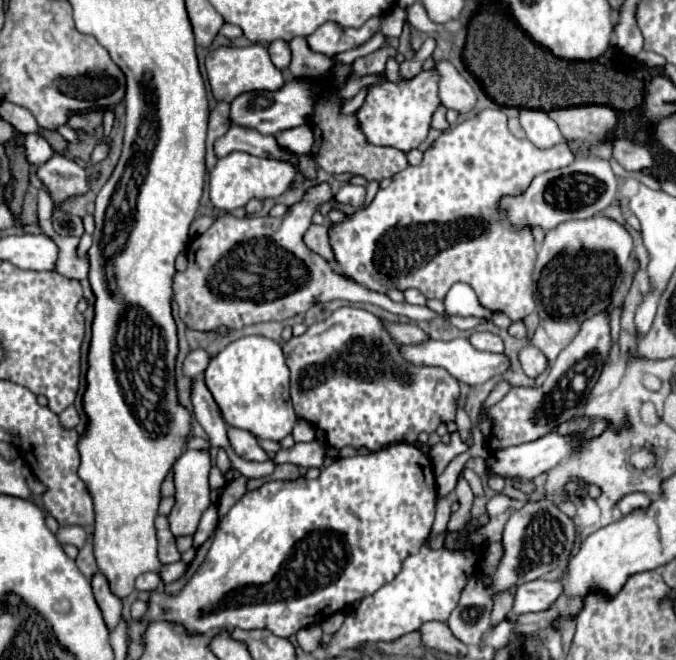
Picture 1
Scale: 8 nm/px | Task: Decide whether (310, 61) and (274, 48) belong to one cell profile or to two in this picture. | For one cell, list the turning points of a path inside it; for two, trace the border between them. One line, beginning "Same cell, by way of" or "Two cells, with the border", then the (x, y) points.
Two cells, with the border (287, 41), (288, 48), (291, 52), (291, 62), (288, 66), (287, 72)

